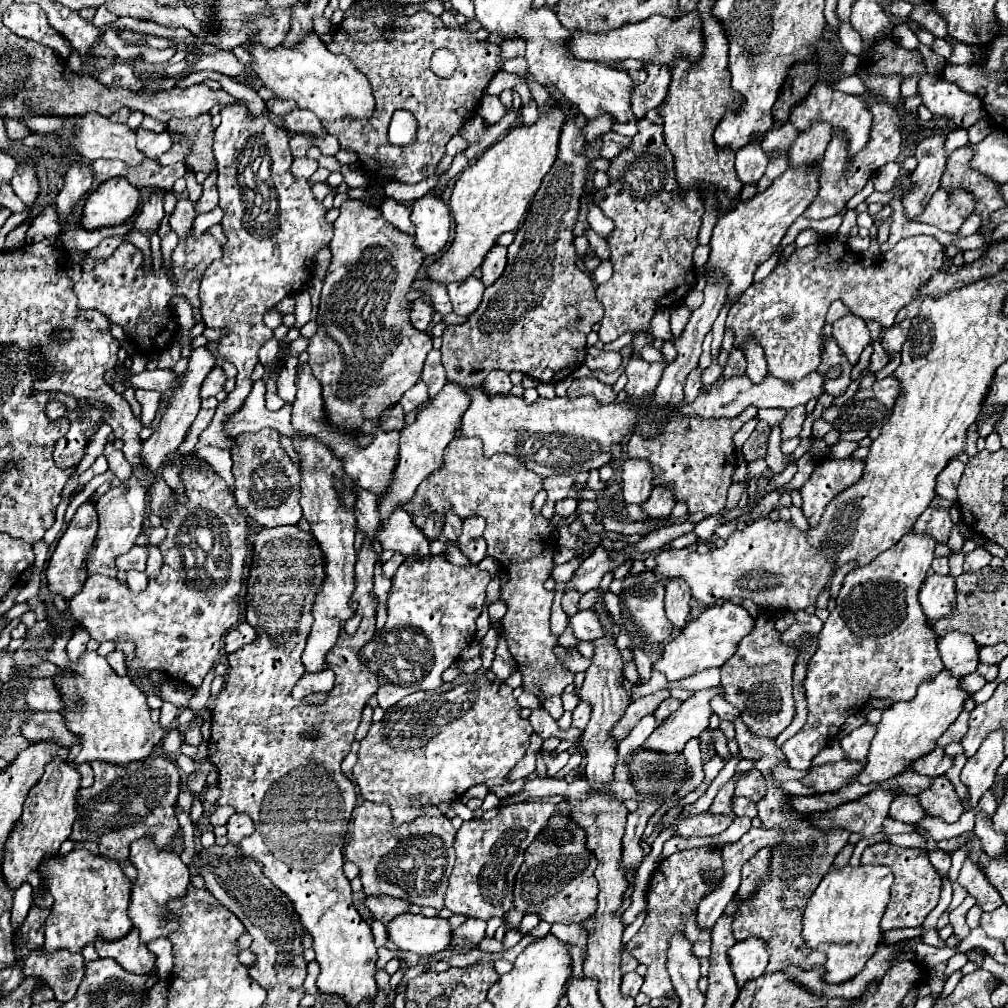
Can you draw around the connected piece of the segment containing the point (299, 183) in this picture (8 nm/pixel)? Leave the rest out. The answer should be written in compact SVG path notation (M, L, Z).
M244 102L222 106L220 116L222 122L214 132L214 158L218 162L220 172L216 188L220 192L220 208L224 210L222 226L228 242L224 244L224 256L220 260L214 260L200 278L200 310L202 320L208 328L228 328L228 336L218 342L218 352L222 358L236 366L238 376L236 388L226 396L224 402L218 404L216 414L210 426L200 434L194 452L204 446L228 450L236 446L236 438L230 438L224 432L224 422L226 418L230 418L230 414L236 414L246 402L246 396L252 390L250 374L258 364L258 350L272 338L272 330L264 326L262 316L266 314L266 310L274 308L282 298L296 294L300 288L308 284L314 254L328 246L332 240L332 224L324 218L326 210L322 202L316 202L306 180L294 180L294 176L290 174L292 154L288 148L288 134L282 128L276 128L268 118L252 116Z

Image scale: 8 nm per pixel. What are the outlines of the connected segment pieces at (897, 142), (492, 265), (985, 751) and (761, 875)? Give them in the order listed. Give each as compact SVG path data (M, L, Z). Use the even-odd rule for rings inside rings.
M874 102L872 104L872 114L874 114L874 126L870 132L868 144L856 154L856 158L850 158L852 162L846 162L846 138L838 134L838 130L832 130L832 140L826 148L824 160L822 160L822 176L820 176L820 192L816 200L808 206L804 212L804 218L820 220L838 214L846 202L860 192L868 178L888 162L894 162L902 150L902 120L900 112L888 104L888 102Z
M494 246L488 254L486 254L486 258L484 258L484 262L482 262L482 278L480 278L480 282L484 284L484 286L490 286L490 284L494 284L500 276L502 276L502 270L506 268L506 248L504 246Z
M1002 730L990 732L990 736L982 742L980 750L972 758L968 758L968 762L960 774L962 784L968 788L966 798L970 802L970 808L976 808L982 794L994 784L996 770L1004 760L1004 752L1002 752L1004 744L1002 742L1004 742Z
M760 848L744 866L742 866L742 884L736 892L736 898L740 900L748 900L748 896L752 894L752 890L756 890L758 880L766 878L770 866L770 850L768 848Z

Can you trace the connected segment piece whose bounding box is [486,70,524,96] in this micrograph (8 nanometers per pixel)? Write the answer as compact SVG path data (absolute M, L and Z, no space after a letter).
M500 70L500 72L492 78L492 82L488 84L486 94L494 94L494 96L498 96L498 94L504 92L504 90L512 90L514 84L518 84L518 82L524 82L524 80L522 80L520 76L516 76L516 74L508 74L508 72Z

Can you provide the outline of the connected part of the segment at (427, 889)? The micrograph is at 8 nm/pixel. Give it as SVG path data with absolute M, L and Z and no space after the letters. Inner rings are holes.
M362 802L354 810L352 830L344 854L350 862L360 866L366 896L386 894L416 906L442 910L442 898L446 894L450 870L454 868L454 836L456 830L452 822L436 806L428 806L422 818L396 828L386 804Z

